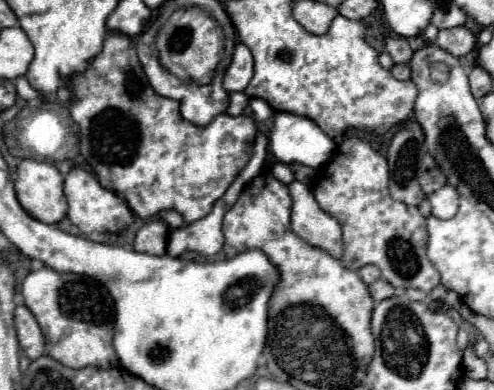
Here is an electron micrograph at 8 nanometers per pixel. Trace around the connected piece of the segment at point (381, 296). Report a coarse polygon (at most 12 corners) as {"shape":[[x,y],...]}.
{"shape":[[384,280],[370,284],[376,302],[392,298],[394,288]]}

